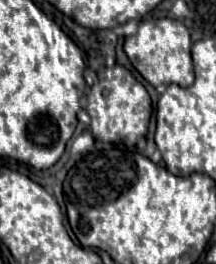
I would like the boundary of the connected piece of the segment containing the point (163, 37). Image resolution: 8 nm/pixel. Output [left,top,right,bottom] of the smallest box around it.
[125,19,193,87]

